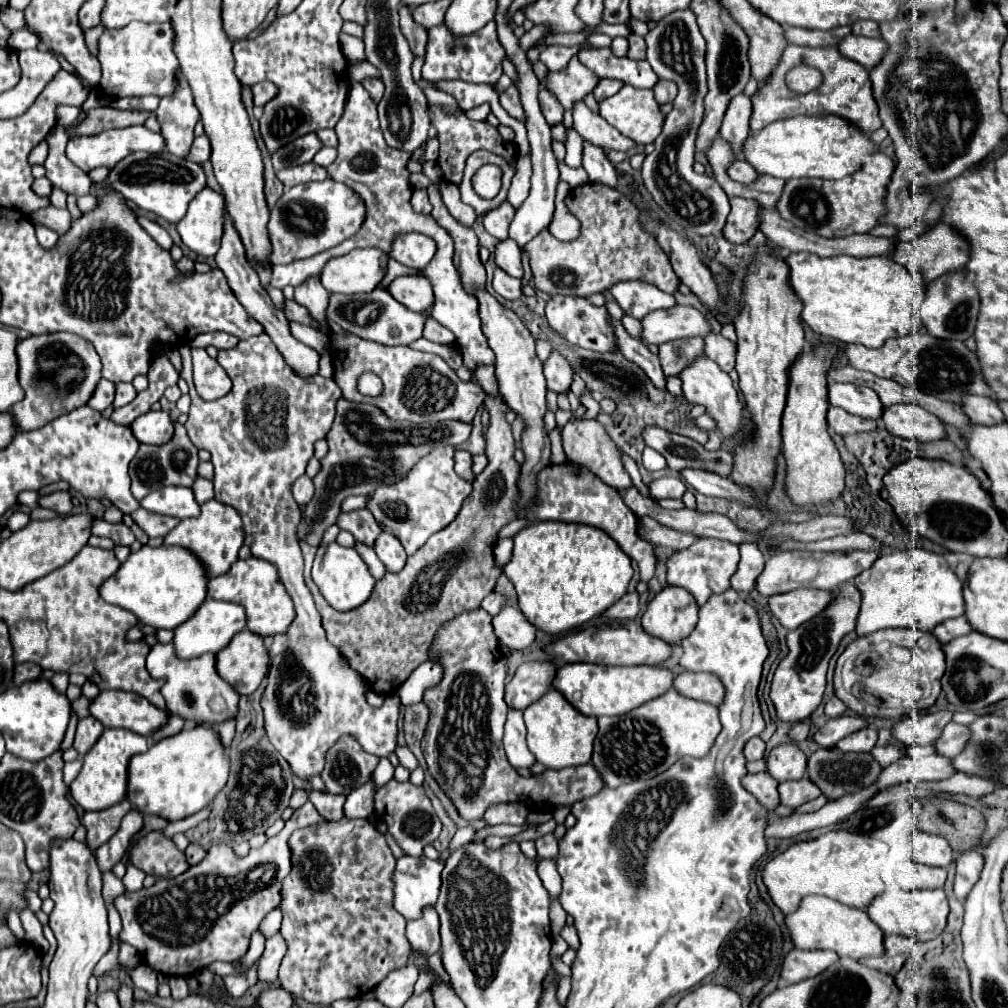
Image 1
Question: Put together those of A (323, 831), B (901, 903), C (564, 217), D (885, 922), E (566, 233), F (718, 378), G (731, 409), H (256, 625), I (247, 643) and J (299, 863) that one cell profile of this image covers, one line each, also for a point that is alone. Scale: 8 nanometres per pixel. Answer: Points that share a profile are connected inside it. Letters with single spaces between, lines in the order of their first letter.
A J
B D
C E
F G
H
I

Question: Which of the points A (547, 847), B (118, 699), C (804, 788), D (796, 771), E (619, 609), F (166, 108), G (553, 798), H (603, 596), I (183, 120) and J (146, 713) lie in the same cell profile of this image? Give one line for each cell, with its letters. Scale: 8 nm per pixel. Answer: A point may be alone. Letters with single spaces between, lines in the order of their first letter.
A
B J
C
D
E
F I
G
H

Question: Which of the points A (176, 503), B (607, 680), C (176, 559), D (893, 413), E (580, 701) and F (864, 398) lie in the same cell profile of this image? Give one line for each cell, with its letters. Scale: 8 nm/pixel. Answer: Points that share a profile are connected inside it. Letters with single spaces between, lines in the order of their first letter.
A
B E
C
D
F

